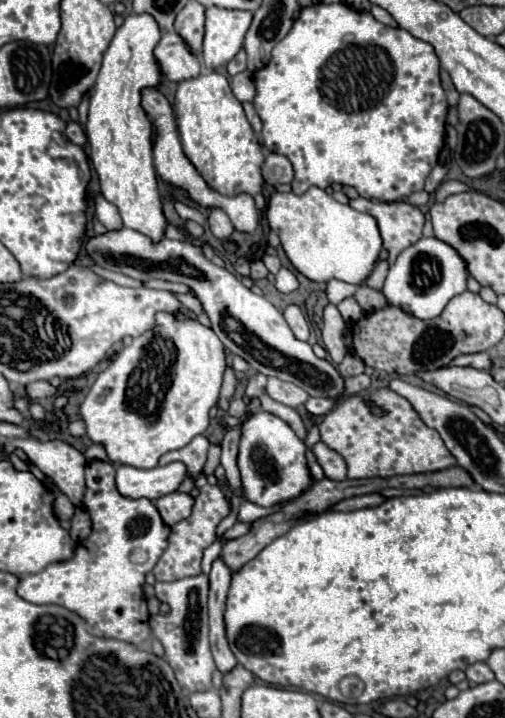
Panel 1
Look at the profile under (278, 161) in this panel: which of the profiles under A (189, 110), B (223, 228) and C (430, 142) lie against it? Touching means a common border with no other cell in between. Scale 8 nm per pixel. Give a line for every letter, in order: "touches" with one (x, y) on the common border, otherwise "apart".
A: touches (261, 171)
B: apart
C: touches (290, 163)

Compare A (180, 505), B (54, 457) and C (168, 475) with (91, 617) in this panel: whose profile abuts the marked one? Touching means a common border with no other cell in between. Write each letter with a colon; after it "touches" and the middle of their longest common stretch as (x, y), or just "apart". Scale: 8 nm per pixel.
A: touches (160, 515)
B: touches (85, 484)
C: touches (123, 495)

